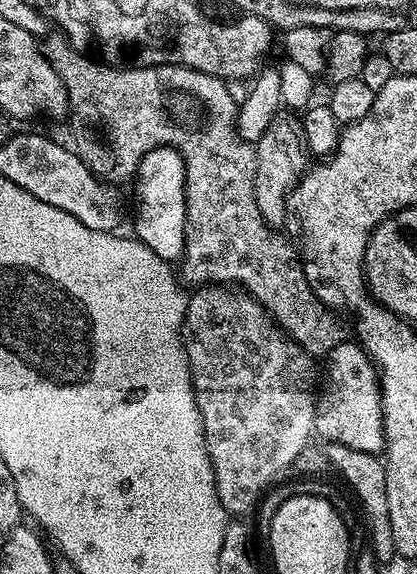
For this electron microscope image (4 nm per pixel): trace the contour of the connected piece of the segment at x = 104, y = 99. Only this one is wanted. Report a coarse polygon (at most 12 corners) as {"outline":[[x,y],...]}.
{"outline":[[53,42],[73,148],[130,182],[184,160],[182,280],[238,287],[306,353],[340,318],[257,211],[228,82]]}

